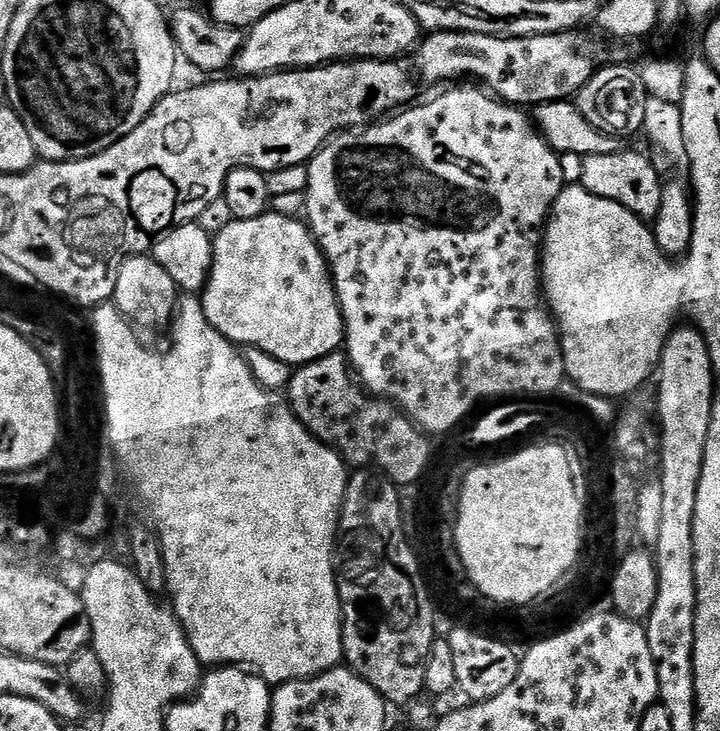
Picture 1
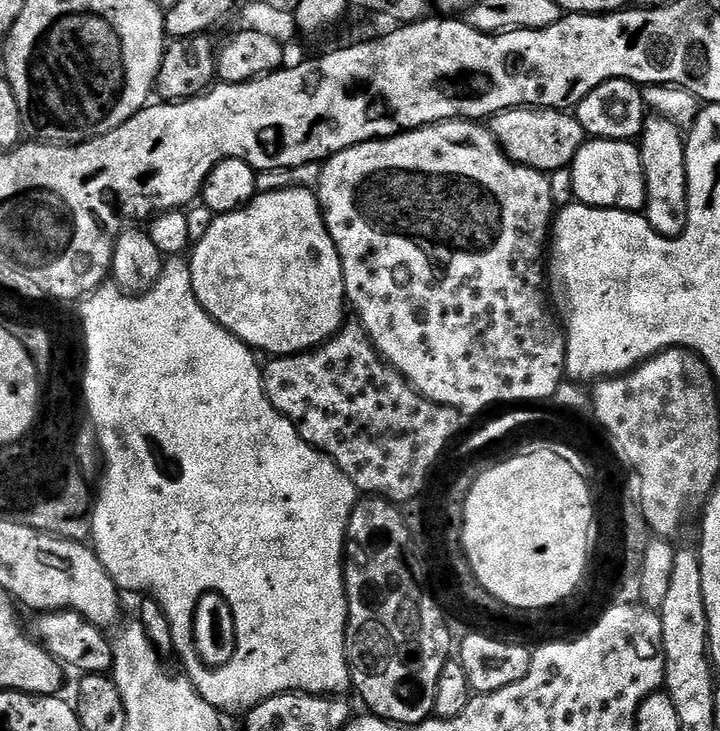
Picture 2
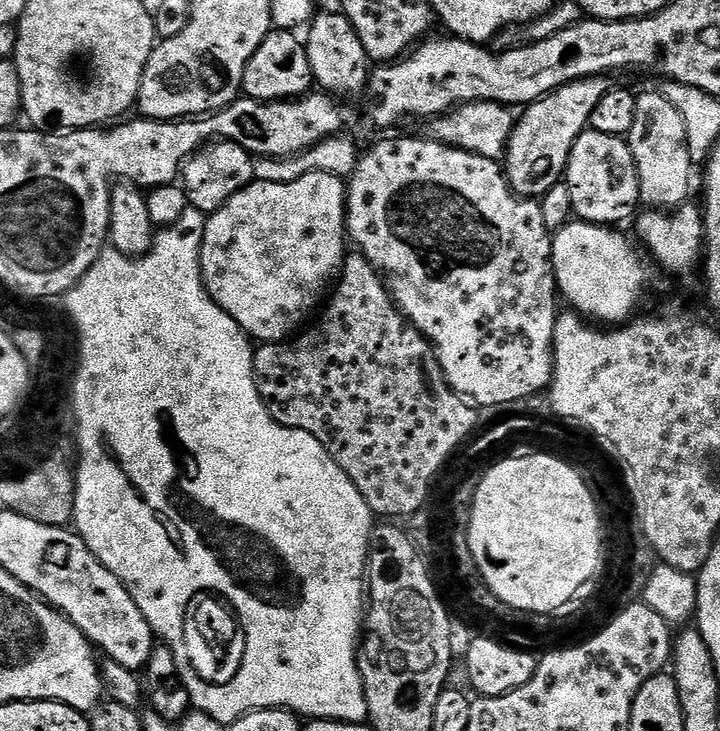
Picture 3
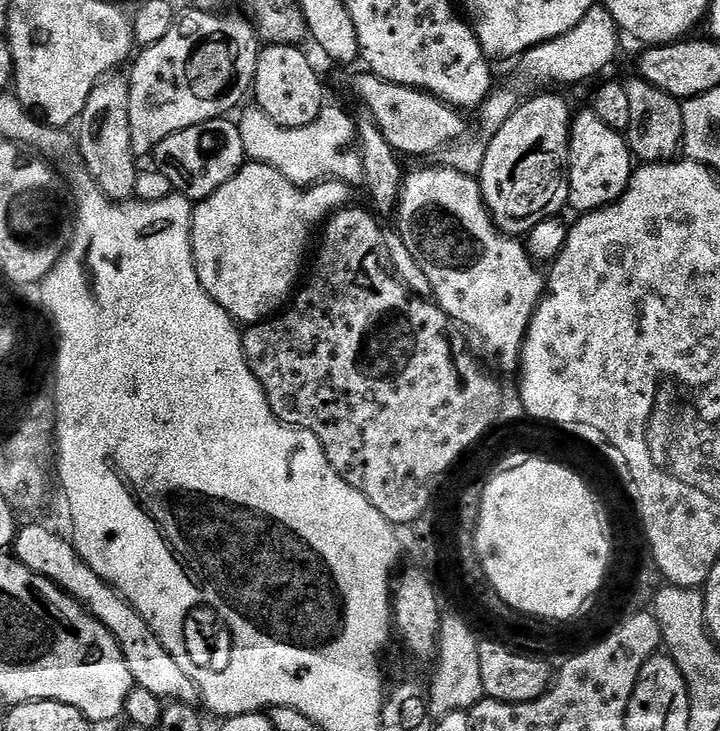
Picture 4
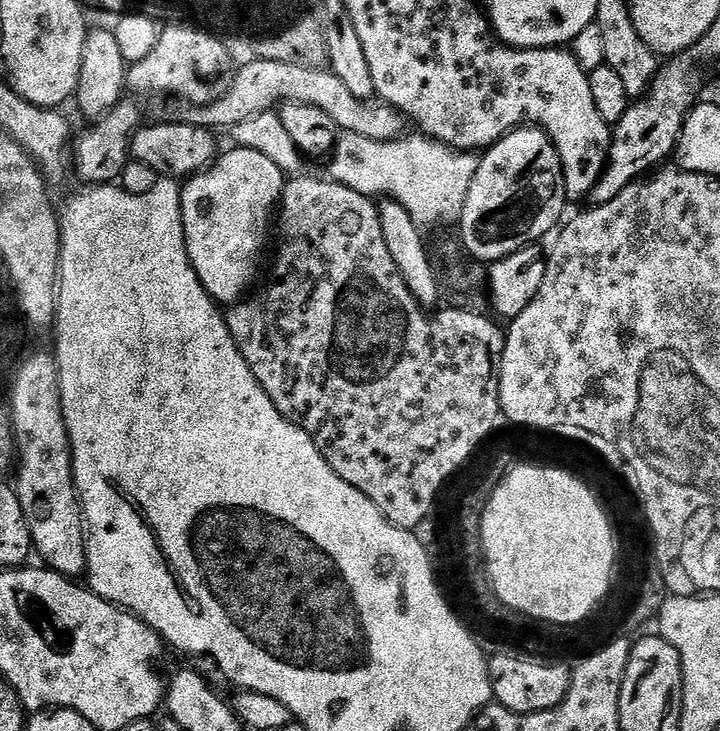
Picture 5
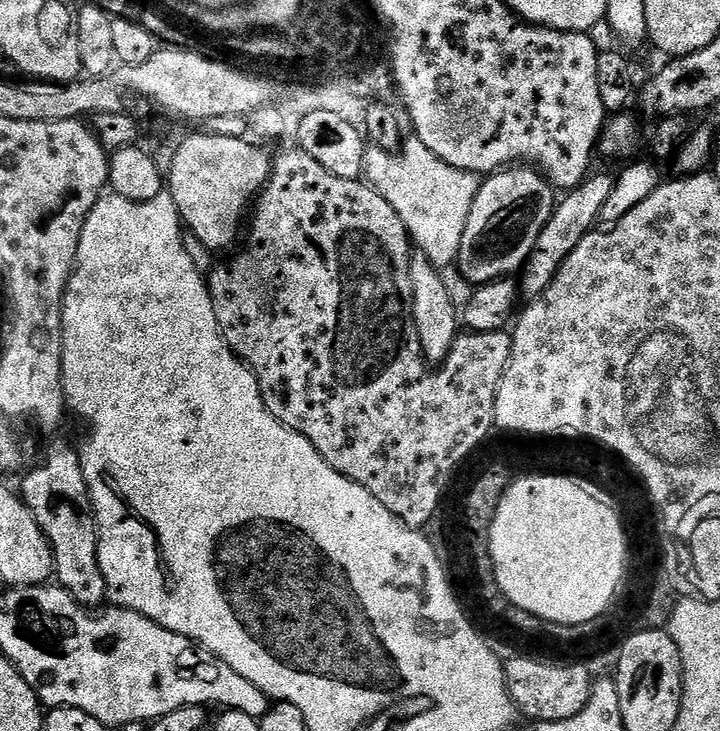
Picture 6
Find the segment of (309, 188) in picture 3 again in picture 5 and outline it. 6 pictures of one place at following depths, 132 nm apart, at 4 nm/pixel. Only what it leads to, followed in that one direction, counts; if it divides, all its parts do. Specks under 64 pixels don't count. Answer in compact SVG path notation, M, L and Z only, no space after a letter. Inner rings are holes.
M232 146L229 152L221 151L217 155L214 170L201 170L183 181L180 205L188 261L192 263L194 274L198 274L202 286L217 305L231 306L245 299L246 293L253 287L251 284L260 272L256 265L256 255L263 250L264 243L268 240L268 227L271 224L273 227L280 197L284 195L285 183L286 173L274 166L274 162L266 158L266 154L258 154L258 150L239 146Z

